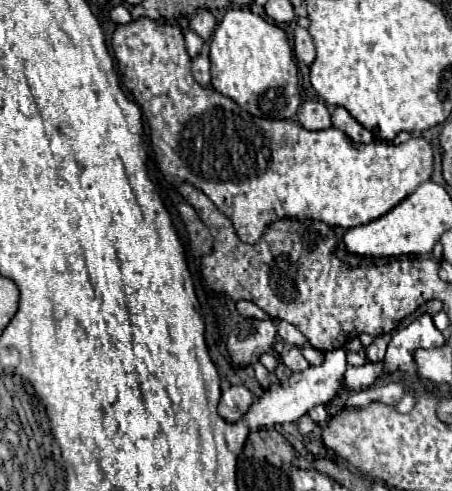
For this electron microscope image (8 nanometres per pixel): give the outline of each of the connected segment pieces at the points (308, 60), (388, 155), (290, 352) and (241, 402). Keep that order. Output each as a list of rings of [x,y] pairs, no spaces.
[[[297,27],[293,37],[295,37],[293,39],[293,49],[295,49],[297,61],[301,61],[305,65],[311,65],[313,59],[315,59],[315,45],[313,45],[313,39],[311,39],[309,31],[303,29],[303,27]]]
[[[141,17],[127,25],[119,25],[113,33],[111,45],[121,73],[121,83],[133,95],[149,123],[151,149],[161,175],[175,187],[191,183],[195,189],[203,191],[215,207],[231,219],[235,233],[243,243],[257,243],[267,225],[279,219],[317,219],[329,227],[343,229],[371,223],[397,207],[433,173],[433,151],[421,137],[411,137],[401,145],[379,141],[359,145],[335,127],[309,131],[291,119],[253,119],[249,113],[239,109],[233,99],[215,93],[193,79],[191,57],[177,25]]]
[[[289,347],[289,349],[281,355],[281,361],[283,361],[293,373],[303,371],[303,369],[309,367],[309,361],[303,357],[303,353],[301,353],[299,347]]]
[[[231,385],[229,389],[225,389],[221,393],[219,415],[227,423],[235,423],[247,413],[247,409],[253,405],[253,401],[255,401],[255,397],[245,385]]]

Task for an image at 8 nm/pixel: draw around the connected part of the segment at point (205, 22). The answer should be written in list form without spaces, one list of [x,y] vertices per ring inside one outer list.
[[[199,9],[197,15],[191,19],[191,29],[195,33],[199,33],[203,37],[203,41],[209,41],[209,37],[215,31],[215,25],[217,25],[217,19],[209,9]]]

